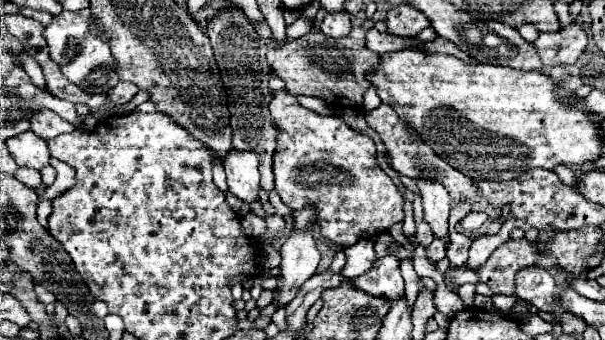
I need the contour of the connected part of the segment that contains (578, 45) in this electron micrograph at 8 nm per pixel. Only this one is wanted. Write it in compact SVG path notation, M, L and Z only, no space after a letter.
M568 25L558 33L540 33L534 47L540 53L544 67L572 65L588 43L588 33L578 25Z

